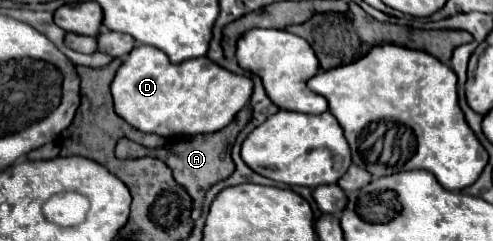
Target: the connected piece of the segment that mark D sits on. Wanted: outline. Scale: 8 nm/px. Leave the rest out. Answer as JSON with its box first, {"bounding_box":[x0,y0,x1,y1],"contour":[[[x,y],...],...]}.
{"bounding_box":[110,44,252,138],"contour":[[[140,44],[124,58],[110,92],[116,114],[136,130],[166,138],[194,136],[218,132],[230,124],[252,94],[252,80],[220,68],[206,56],[172,64],[162,50]]]}

